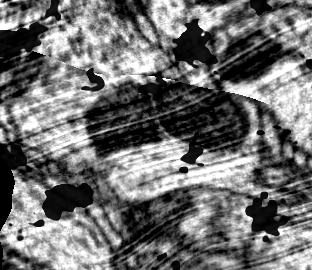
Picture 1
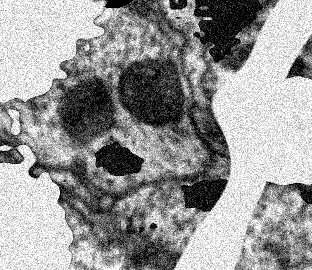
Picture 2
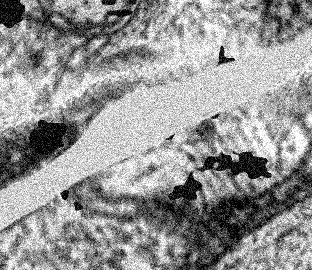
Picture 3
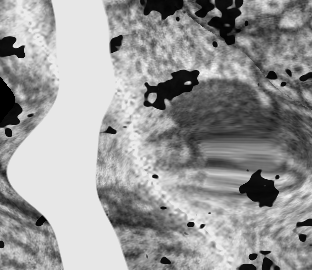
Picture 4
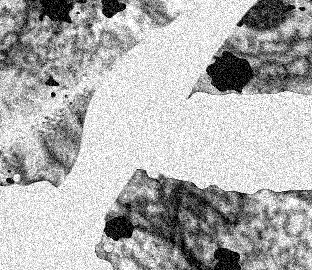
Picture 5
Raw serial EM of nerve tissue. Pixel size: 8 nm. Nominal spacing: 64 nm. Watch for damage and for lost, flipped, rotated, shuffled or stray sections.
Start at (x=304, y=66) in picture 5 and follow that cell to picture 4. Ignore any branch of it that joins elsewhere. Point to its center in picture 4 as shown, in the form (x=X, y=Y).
(x=294, y=19)

